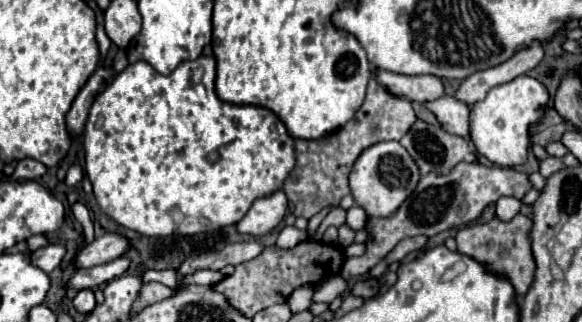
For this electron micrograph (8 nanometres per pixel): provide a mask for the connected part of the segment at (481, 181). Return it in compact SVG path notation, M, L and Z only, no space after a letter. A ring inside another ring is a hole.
M458 163L456 167L450 169L446 175L438 173L428 173L420 179L416 191L402 203L402 207L388 219L382 217L372 217L368 219L370 235L366 241L366 253L362 257L350 257L346 259L342 267L342 277L346 281L358 279L366 275L374 265L378 265L402 239L416 237L416 235L426 235L434 237L446 229L452 227L462 227L472 221L476 221L482 211L496 203L500 197L510 195L516 199L522 199L528 191L532 189L532 183L526 173L518 173L512 169L504 167L488 167L482 163Z

